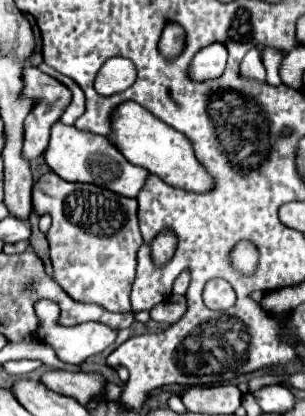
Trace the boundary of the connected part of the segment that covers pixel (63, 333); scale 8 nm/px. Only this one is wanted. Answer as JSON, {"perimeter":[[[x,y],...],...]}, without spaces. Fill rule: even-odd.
{"perimeter":[[[40,300],[34,304],[34,312],[38,316],[38,330],[34,332],[38,342],[44,342],[48,346],[54,348],[56,356],[62,362],[70,362],[70,364],[84,364],[86,358],[100,354],[104,348],[108,348],[114,340],[116,340],[116,330],[104,326],[104,324],[96,324],[96,322],[86,322],[73,327],[62,326],[58,324],[58,316],[60,316],[60,308],[50,302],[50,300]]]}

